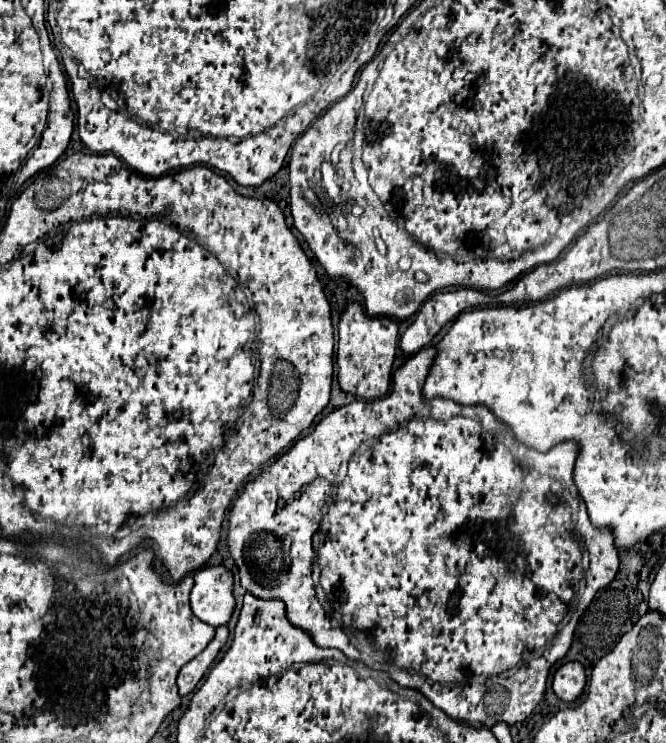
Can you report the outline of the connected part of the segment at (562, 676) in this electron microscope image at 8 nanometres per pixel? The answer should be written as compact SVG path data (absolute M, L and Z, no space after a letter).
M570 660L562 666L558 666L554 672L552 688L560 700L566 700L566 702L576 700L582 694L584 684L586 684L584 666L576 660Z

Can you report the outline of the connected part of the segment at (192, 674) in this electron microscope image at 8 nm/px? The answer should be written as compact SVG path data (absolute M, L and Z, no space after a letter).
M218 626L216 628L216 636L204 648L204 652L200 652L194 660L190 660L186 666L182 666L182 670L178 674L178 692L180 692L180 696L186 696L186 694L194 692L194 688L198 686L198 682L202 680L202 676L206 674L206 670L214 662L216 654L226 644L226 640L228 640L228 628L226 626Z

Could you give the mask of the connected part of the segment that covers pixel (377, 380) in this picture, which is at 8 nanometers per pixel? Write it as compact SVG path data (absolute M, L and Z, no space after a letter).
M352 304L340 318L340 354L338 354L338 382L344 392L362 398L380 398L388 392L392 362L398 346L398 326L388 318L372 318Z

